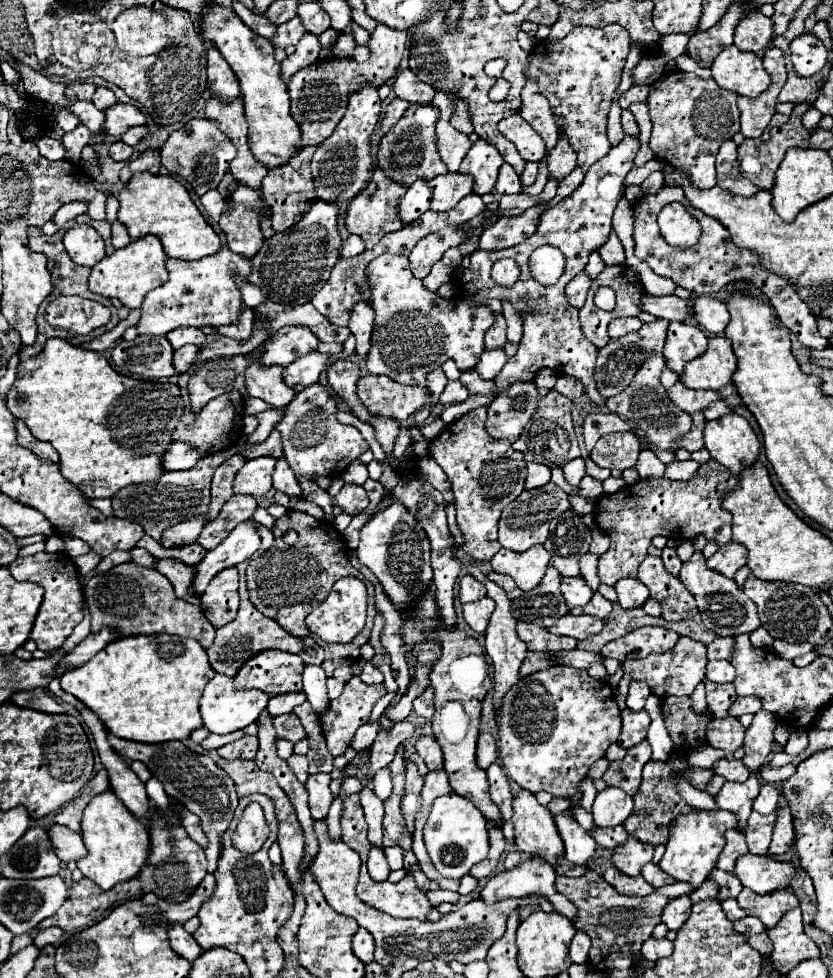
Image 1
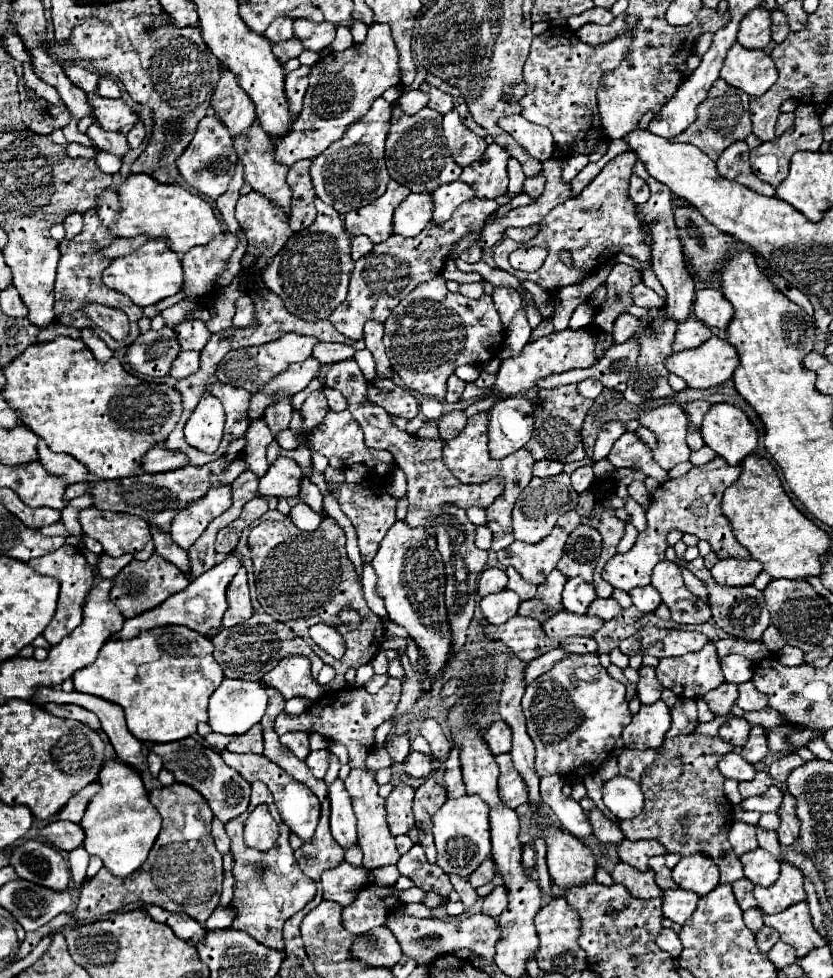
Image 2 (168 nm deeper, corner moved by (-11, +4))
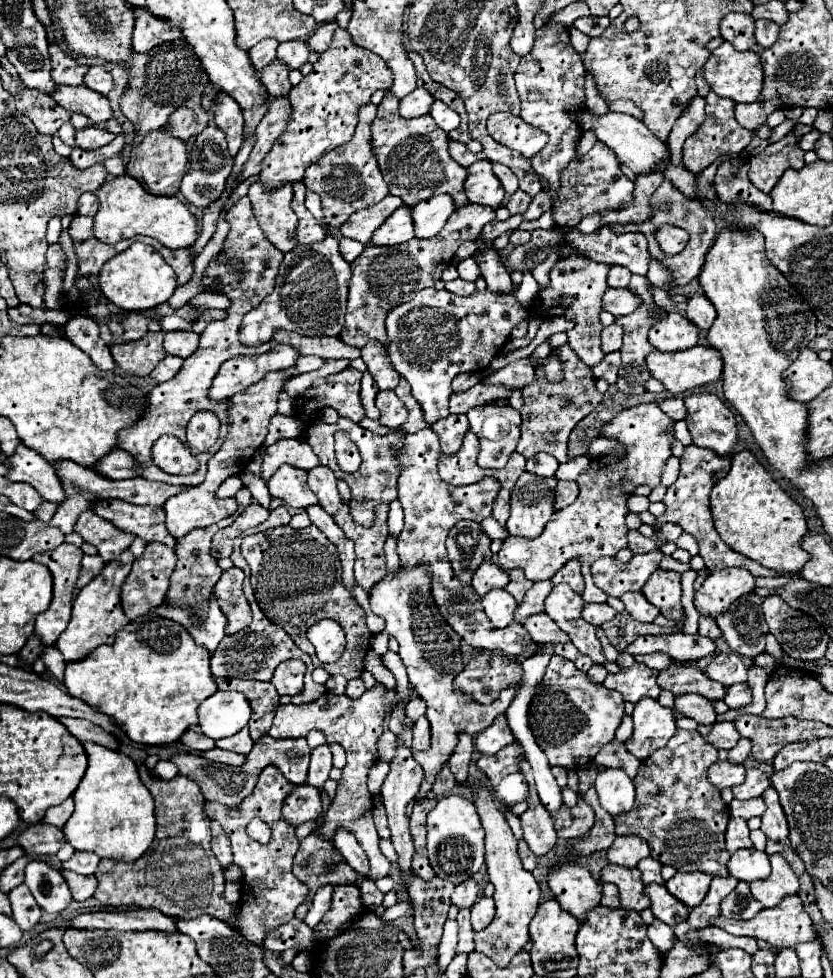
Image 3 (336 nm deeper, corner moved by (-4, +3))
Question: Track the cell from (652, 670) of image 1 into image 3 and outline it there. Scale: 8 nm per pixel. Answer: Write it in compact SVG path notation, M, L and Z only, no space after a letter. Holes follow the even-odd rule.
M671 663L669 669L659 673L657 681L661 689L671 691L673 695L697 693L711 701L721 701L725 697L725 687L721 687L721 683L713 683L709 677L705 677L703 671L695 669L695 663Z

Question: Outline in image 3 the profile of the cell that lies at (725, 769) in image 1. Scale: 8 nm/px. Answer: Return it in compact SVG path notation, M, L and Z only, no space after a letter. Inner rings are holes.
M717 761L709 767L709 781L717 789L727 789L741 785L745 781L745 767L743 765L733 765L729 761Z

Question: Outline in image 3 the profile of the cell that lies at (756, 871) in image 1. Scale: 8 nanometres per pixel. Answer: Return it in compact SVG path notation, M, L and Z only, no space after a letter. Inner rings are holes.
M737 849L729 863L727 863L729 873L739 879L739 881L755 881L755 879L765 879L769 877L769 855L765 851L757 849Z

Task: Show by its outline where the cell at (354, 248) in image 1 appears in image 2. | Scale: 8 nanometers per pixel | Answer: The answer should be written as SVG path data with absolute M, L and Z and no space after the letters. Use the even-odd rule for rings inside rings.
M354 236L352 238L352 258L360 258L364 254L368 254L374 248L374 242L368 236Z

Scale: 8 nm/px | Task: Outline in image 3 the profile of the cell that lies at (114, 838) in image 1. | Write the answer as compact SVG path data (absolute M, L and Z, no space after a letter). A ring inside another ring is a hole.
M83 741L89 765L77 791L73 793L75 811L63 827L65 841L79 851L93 851L99 857L111 857L131 863L141 857L155 835L155 803L139 779L137 767L125 753L111 751L91 741Z

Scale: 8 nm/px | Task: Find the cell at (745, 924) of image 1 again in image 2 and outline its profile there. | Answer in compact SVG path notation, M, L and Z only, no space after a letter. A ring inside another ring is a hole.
M762 926L762 928L756 932L756 944L758 944L760 952L766 954L776 942L778 942L778 934L776 934L776 930L772 930L770 926Z

